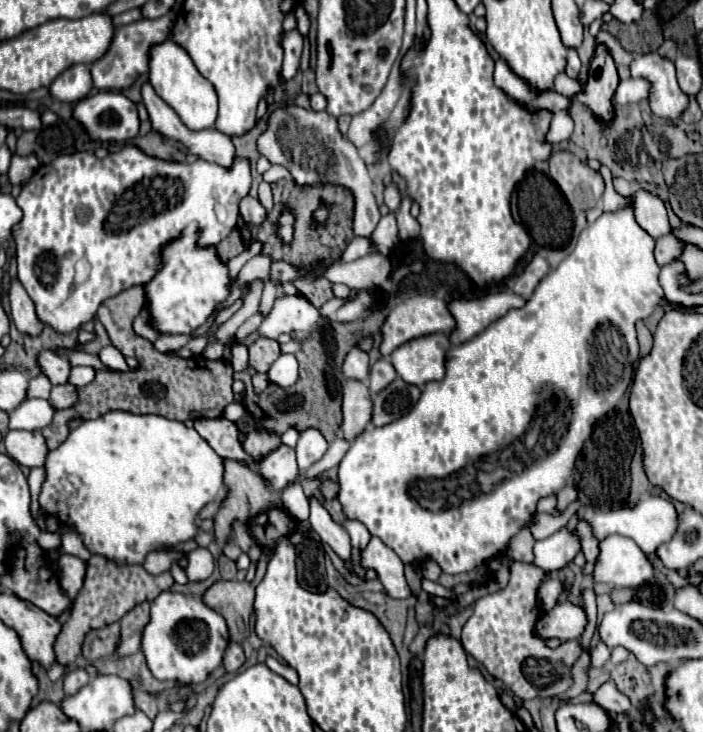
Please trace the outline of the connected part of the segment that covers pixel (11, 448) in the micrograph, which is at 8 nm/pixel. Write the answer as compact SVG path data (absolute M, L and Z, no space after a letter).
M9 431L3 441L7 455L23 467L41 467L49 453L41 431Z

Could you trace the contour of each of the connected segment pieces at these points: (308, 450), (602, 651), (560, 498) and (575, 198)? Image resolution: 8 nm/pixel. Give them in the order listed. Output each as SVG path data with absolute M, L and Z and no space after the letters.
M305 429L297 441L297 465L301 471L307 471L315 461L319 461L327 451L327 441L319 429Z
M599 643L599 645L595 645L595 649L591 651L589 667L591 667L591 669L593 669L593 667L603 667L603 665L609 661L609 657L611 657L609 647L607 647L607 645L603 645L603 643Z
M567 485L565 489L561 489L557 493L557 511L565 511L575 501L575 497L577 497L577 493L575 493L573 485Z
M561 149L553 153L549 157L549 173L573 209L587 211L595 207L603 195L603 177L579 161L579 157L571 151Z

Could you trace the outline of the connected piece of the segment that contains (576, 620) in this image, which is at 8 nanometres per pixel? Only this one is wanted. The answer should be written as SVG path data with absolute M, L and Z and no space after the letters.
M565 601L539 617L535 625L535 635L543 637L543 641L549 641L549 639L569 641L569 639L581 637L585 623L587 623L585 611Z

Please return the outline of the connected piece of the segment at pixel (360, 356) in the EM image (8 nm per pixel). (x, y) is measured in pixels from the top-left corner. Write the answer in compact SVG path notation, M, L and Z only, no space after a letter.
M357 345L347 353L345 361L343 361L343 375L347 379L359 379L359 381L367 381L369 377L369 355L367 351L359 349Z

